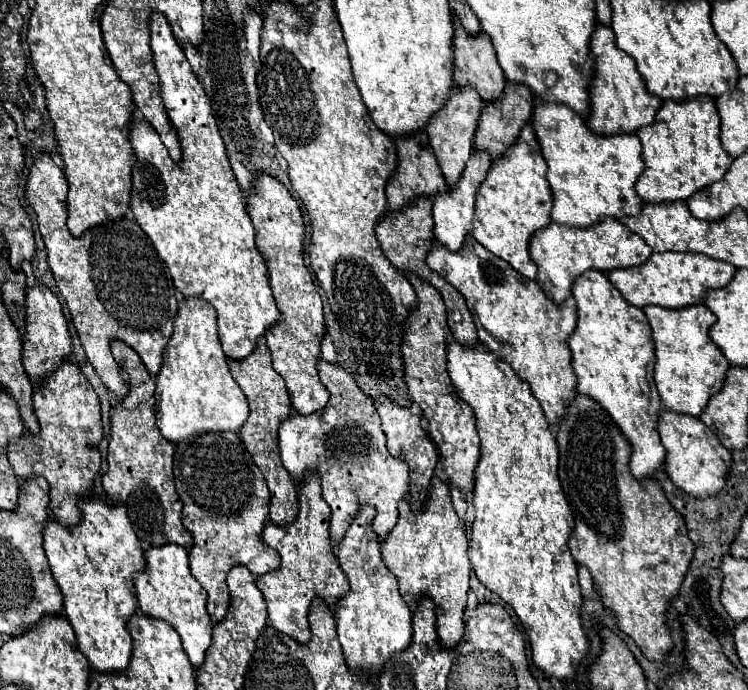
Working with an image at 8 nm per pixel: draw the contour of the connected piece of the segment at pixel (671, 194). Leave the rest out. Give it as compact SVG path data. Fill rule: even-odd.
M690 99L688 103L664 101L658 111L658 121L654 121L650 127L644 127L642 131L636 131L636 135L642 143L642 159L646 163L644 173L636 181L636 193L644 203L686 201L704 187L720 181L732 165L730 155L726 155L720 145L720 115L714 101L710 99Z

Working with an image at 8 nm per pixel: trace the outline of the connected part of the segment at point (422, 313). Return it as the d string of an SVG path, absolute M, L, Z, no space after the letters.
M408 277L410 283L416 289L418 295L418 307L410 313L406 323L406 335L402 343L402 357L404 357L404 375L410 389L412 399L420 405L426 421L428 421L428 433L432 441L436 443L444 473L450 479L458 491L468 497L474 489L474 467L480 461L480 441L474 425L474 413L468 403L464 403L458 393L454 391L454 385L450 381L450 375L446 371L446 343L448 343L448 313L446 305L440 297L440 293L424 283L418 277Z

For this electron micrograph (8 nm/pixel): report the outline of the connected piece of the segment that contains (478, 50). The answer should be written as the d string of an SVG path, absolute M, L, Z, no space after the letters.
M454 17L454 55L456 55L454 79L460 89L474 87L484 103L492 103L504 95L506 77L504 77L504 71L500 71L496 51L490 43L490 37L484 33L480 33L478 37L468 37L466 31L462 31L462 25L458 23L456 17Z

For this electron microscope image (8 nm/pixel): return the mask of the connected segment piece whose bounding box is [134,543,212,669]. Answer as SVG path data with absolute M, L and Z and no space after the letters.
M162 545L150 547L146 551L146 571L134 575L134 587L138 595L138 603L144 615L152 619L166 621L174 627L174 631L182 639L182 647L194 665L194 669L202 667L206 649L212 643L212 619L206 611L208 593L206 589L192 577L188 567L188 549L180 545Z

